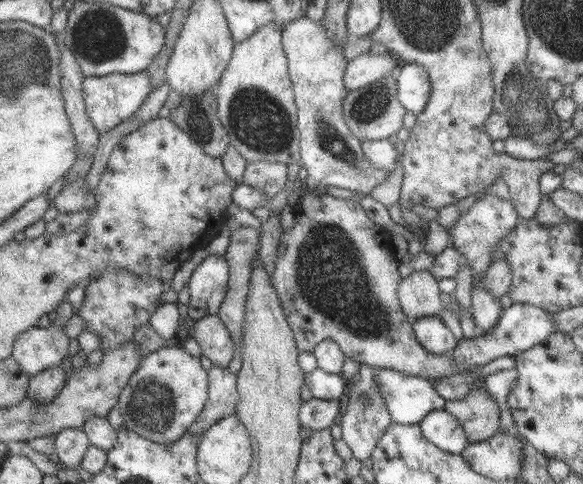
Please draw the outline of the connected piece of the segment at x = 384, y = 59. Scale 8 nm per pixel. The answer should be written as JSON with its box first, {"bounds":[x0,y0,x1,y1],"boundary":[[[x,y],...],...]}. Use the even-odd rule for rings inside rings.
{"bounds":[344,52,400,91],"boundary":[[[371,52],[362,54],[347,65],[344,74],[345,86],[350,91],[363,88],[391,72],[397,64],[400,64],[399,59],[390,52],[384,55],[371,55]]]}

